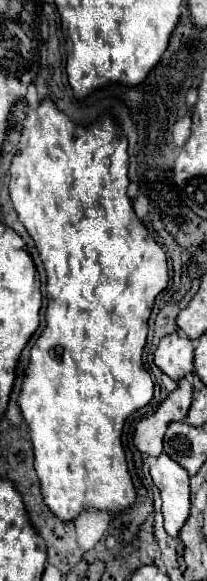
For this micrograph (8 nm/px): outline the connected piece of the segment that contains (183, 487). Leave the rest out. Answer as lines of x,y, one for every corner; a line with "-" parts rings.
162,453
150,467
150,475
162,495
164,529
170,537
178,537
182,525
190,515
188,473
166,453

